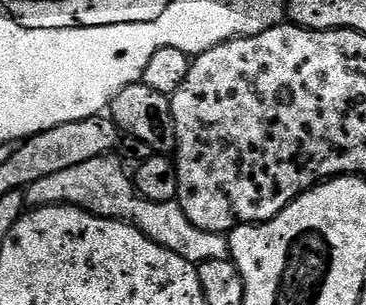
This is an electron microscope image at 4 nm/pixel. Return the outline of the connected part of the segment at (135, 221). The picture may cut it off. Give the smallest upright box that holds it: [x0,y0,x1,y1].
[25,155,230,265]

